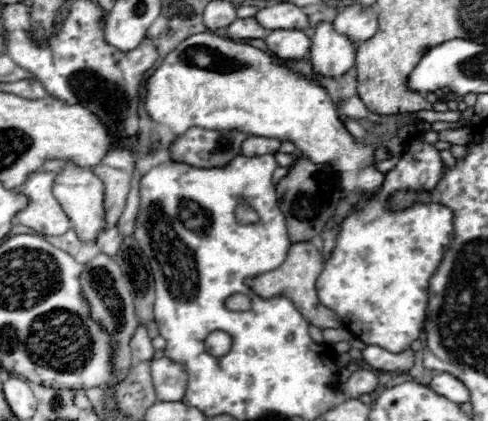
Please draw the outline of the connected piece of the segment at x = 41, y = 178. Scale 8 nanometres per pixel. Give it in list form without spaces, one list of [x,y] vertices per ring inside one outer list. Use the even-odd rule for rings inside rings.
[[[33,172],[27,178],[27,182],[21,186],[21,192],[29,198],[29,206],[17,214],[17,222],[33,228],[37,234],[43,234],[43,236],[61,236],[71,228],[71,220],[67,218],[59,202],[53,198],[53,192],[51,192],[53,178],[55,178],[55,172]]]

